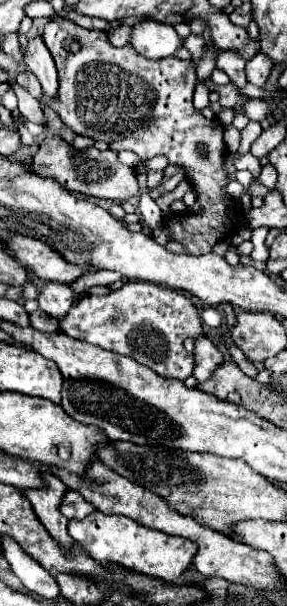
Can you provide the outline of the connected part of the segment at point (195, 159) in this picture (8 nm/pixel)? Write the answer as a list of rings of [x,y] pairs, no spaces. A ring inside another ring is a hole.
[[[57,17],[55,21],[49,21],[43,31],[43,41],[47,49],[51,51],[57,71],[59,71],[59,93],[57,99],[47,101],[43,95],[43,103],[47,103],[51,109],[57,111],[61,121],[71,127],[77,135],[91,137],[95,141],[105,141],[111,151],[123,151],[129,149],[135,155],[139,155],[141,161],[151,159],[155,155],[165,155],[169,163],[181,165],[185,169],[185,177],[191,181],[197,203],[201,205],[201,213],[173,213],[165,217],[163,227],[167,229],[169,241],[181,243],[187,253],[191,255],[203,255],[211,253],[215,243],[229,237],[229,233],[235,229],[233,223],[239,219],[239,209],[235,205],[235,199],[231,199],[225,191],[229,183],[229,173],[225,171],[225,157],[227,147],[223,141],[223,125],[215,119],[205,119],[199,111],[193,107],[193,89],[197,83],[195,77],[195,63],[193,61],[181,61],[175,57],[167,59],[147,59],[139,55],[131,45],[125,45],[121,49],[113,47],[107,41],[105,31],[89,31],[83,29],[67,19]],[[203,143],[207,149],[207,157],[199,155],[197,145]]]

